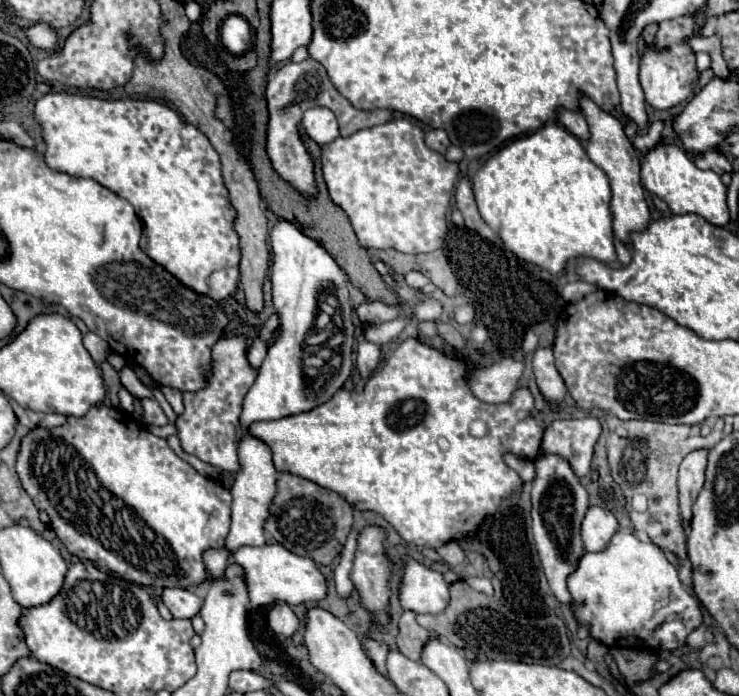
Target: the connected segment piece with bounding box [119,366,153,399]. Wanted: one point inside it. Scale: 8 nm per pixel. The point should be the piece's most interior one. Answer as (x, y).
(129, 380)

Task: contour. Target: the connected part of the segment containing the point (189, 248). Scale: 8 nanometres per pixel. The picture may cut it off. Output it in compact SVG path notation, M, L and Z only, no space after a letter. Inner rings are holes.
M50 92L50 94L44 94L38 102L36 102L36 108L34 108L34 120L38 122L40 126L40 134L44 138L44 144L46 144L46 152L44 152L44 160L46 164L56 170L56 172L64 172L64 174L70 174L70 176L76 176L76 178L94 178L96 182L100 182L102 186L106 186L108 190L116 192L118 196L122 196L124 200L128 200L138 218L142 220L142 238L140 238L140 248L144 254L148 254L156 264L160 264L166 272L170 272L176 280L180 280L186 288L198 292L198 294L204 294L204 296L210 296L212 300L224 300L228 298L234 290L236 290L236 282L238 282L238 262L240 262L240 248L238 248L238 236L232 228L232 222L236 218L236 212L234 208L230 206L230 200L228 200L228 190L224 188L224 182L222 182L222 176L220 176L220 160L218 160L218 154L214 152L210 140L204 136L202 130L198 130L194 124L188 124L188 122L182 122L180 116L168 108L166 104L162 102L156 102L156 100L134 100L134 98L124 98L124 100L100 100L100 98L90 98L90 96L80 96L80 94L68 94L68 92Z

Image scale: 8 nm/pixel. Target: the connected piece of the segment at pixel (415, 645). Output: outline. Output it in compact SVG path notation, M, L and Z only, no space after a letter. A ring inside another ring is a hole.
M404 610L400 620L398 620L398 636L396 636L396 646L398 650L408 656L410 660L418 660L420 658L420 650L422 646L432 638L430 632L426 632L416 620L414 620L414 612Z

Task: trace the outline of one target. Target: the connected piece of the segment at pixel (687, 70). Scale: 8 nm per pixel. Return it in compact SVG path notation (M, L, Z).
M680 16L674 20L660 22L660 30L656 34L656 44L660 44L660 52L654 52L650 46L646 48L644 56L640 58L640 84L646 96L646 102L656 110L668 110L682 100L686 100L692 88L698 82L698 72L694 64L694 52L682 44L682 38L690 36L696 28L694 16Z

